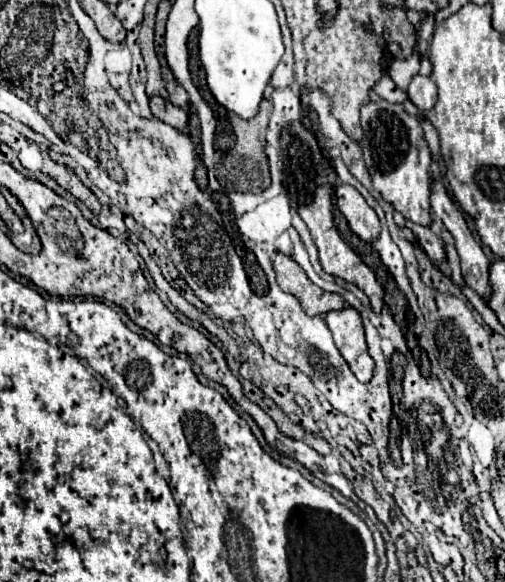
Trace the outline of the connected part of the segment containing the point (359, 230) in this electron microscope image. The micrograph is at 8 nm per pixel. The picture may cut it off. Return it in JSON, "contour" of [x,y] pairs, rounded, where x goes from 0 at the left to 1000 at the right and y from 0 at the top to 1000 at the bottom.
{"contour":[[[693,316],[665,320],[665,354],[689,378],[689,388],[725,416],[741,416],[752,402],[749,368],[725,351],[721,337]]]}

